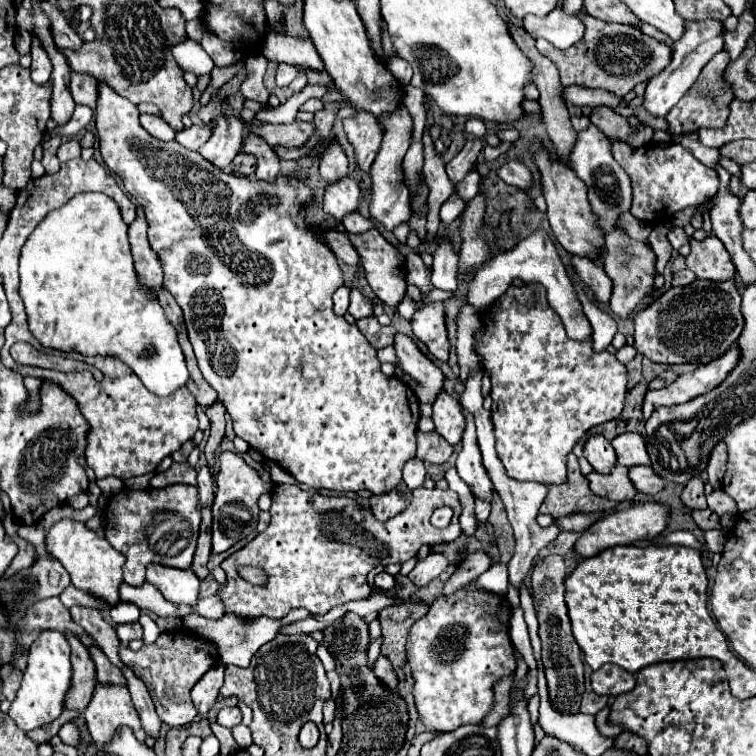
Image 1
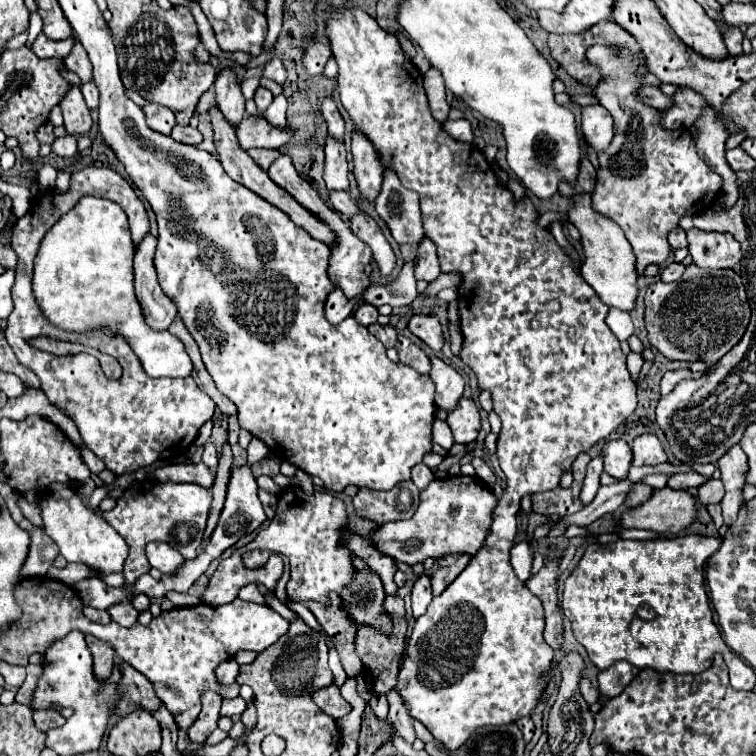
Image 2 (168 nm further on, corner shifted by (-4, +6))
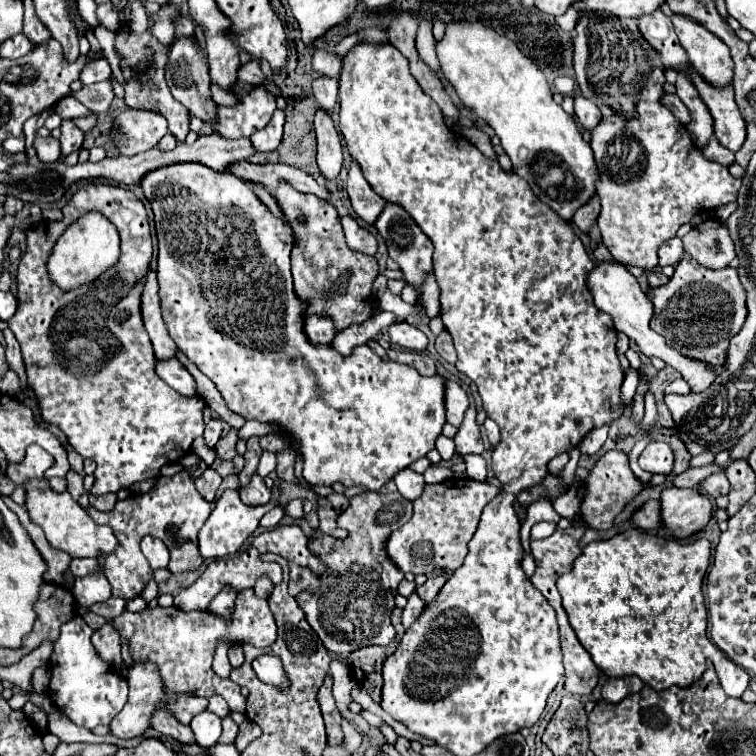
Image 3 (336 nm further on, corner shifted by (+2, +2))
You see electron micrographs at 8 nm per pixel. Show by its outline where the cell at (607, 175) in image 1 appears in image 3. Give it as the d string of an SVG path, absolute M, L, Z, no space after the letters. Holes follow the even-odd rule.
M580 93L574 95L574 107L576 107L576 117L580 121L580 125L584 129L594 129L594 125L598 125L600 121L600 109L586 97L582 97Z

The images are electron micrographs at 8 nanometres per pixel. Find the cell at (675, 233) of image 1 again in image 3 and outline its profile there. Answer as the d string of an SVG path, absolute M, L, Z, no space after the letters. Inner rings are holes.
M674 237L670 241L666 241L660 251L658 251L658 257L660 257L660 267L666 267L666 265L676 265L684 255L684 247L682 247L682 239Z

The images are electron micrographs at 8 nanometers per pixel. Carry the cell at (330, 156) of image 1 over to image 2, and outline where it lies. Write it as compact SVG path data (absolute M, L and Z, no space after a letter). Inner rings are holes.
M328 97L322 103L322 113L324 113L324 119L328 123L328 135L334 137L334 139L338 139L338 141L342 141L344 139L344 119L338 113L338 107L332 101L332 97Z

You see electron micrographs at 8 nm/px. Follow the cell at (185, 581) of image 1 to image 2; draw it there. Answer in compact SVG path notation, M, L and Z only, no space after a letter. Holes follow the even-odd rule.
M148 543L146 555L150 565L164 575L176 573L176 569L180 569L180 565L184 563L184 557L180 557L180 553L166 543Z

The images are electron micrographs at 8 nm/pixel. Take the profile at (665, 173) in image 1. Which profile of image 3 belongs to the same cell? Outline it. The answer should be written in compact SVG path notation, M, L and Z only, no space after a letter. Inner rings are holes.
M582 13L582 17L578 17L578 25L576 25L574 31L576 31L576 35L574 35L574 71L576 71L576 83L578 83L580 91L582 91L582 95L586 95L590 101L594 101L600 107L600 111L602 111L602 119L592 129L592 141L590 141L594 157L596 157L596 163L598 163L598 169L600 169L600 181L596 185L598 197L602 201L602 211L600 211L600 217L598 217L598 227L602 231L604 245L610 249L610 253L614 255L616 261L626 263L626 265L636 265L636 267L640 267L644 271L652 271L654 267L658 267L658 247L664 241L676 237L678 227L688 223L700 211L718 209L720 205L736 201L738 199L738 189L742 187L742 179L732 177L728 173L728 167L704 159L702 151L694 145L694 141L692 141L690 133L686 131L686 127L672 115L672 111L668 107L662 105L664 83L666 83L662 61L658 57L658 51L650 43L646 43L646 39L642 37L636 19L620 19L620 17L614 17L612 13Z

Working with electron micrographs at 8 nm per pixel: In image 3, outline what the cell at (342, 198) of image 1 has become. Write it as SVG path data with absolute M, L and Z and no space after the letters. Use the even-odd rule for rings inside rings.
M316 109L314 131L318 139L318 167L326 179L336 179L342 169L342 143L332 115L324 109Z

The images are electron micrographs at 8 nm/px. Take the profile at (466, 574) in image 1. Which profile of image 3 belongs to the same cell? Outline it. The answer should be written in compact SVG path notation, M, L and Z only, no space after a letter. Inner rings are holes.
M444 575L432 577L432 579L428 579L422 587L418 587L416 593L418 593L418 597L428 605L428 603L438 595L438 591L444 587L444 583L446 583L446 577L444 577Z

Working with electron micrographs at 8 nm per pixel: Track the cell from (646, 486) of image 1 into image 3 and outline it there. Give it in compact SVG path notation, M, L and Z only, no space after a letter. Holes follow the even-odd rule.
M718 473L718 475L710 475L706 481L702 481L698 489L702 489L710 499L716 499L730 491L730 481L726 479L724 473Z

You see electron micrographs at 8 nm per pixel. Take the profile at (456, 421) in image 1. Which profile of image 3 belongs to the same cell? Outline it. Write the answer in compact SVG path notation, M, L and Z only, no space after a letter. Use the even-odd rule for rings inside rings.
M470 407L466 411L464 423L454 437L454 443L456 443L456 453L462 455L462 457L470 455L470 453L480 455L484 451L484 443L482 443L482 437L480 437L480 427L476 423L476 409L474 407Z

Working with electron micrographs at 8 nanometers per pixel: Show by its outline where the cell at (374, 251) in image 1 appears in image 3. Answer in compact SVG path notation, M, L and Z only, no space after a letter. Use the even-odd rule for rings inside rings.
M342 217L342 227L344 227L344 233L346 233L346 243L350 249L356 249L360 253L368 253L368 255L374 255L376 249L378 249L378 243L374 239L372 233L368 233L366 229L362 229L356 219L352 217Z

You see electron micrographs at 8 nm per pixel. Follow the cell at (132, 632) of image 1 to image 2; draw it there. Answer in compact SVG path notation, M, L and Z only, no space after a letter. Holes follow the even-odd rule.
M122 603L122 605L112 605L110 609L108 609L108 613L110 613L110 617L118 623L118 625L122 625L122 627L132 627L136 621L138 621L138 611L132 607L132 603Z

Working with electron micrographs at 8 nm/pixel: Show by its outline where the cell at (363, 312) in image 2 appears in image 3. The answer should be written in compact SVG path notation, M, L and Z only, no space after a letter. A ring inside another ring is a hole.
M382 311L378 313L376 317L372 317L372 319L364 321L364 323L360 323L360 325L350 325L348 329L336 333L336 337L334 337L334 341L332 341L332 347L334 347L340 355L346 357L346 355L350 355L356 347L366 345L370 339L376 339L378 333L380 333L383 328L393 324L394 315L390 312Z

